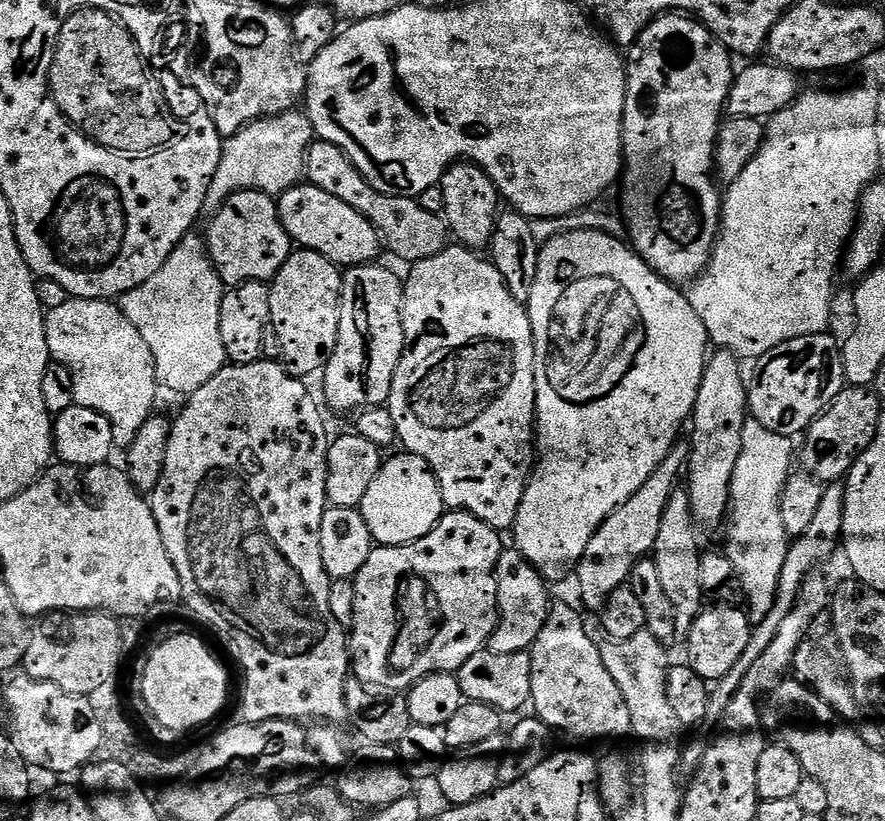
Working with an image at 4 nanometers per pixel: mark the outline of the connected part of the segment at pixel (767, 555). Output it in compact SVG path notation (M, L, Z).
M749 418L744 423L742 432L742 454L738 454L738 466L734 468L732 479L732 498L730 511L726 517L728 528L728 548L726 554L730 562L734 562L734 570L738 570L738 578L742 578L743 599L748 600L746 608L753 617L763 618L770 614L774 606L778 580L782 578L782 566L786 563L786 554L790 538L786 534L786 526L782 524L782 490L788 484L792 468L793 441L782 434L774 434L757 420Z

